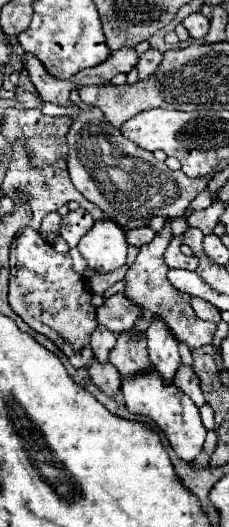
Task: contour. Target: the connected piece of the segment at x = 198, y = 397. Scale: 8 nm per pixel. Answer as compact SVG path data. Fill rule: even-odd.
M181 365L179 371L177 371L177 375L175 375L173 385L179 387L185 395L189 395L191 401L193 401L197 407L201 407L201 405L205 403L205 397L203 397L201 389L199 389L199 379L197 379L193 367L185 367L185 365Z

